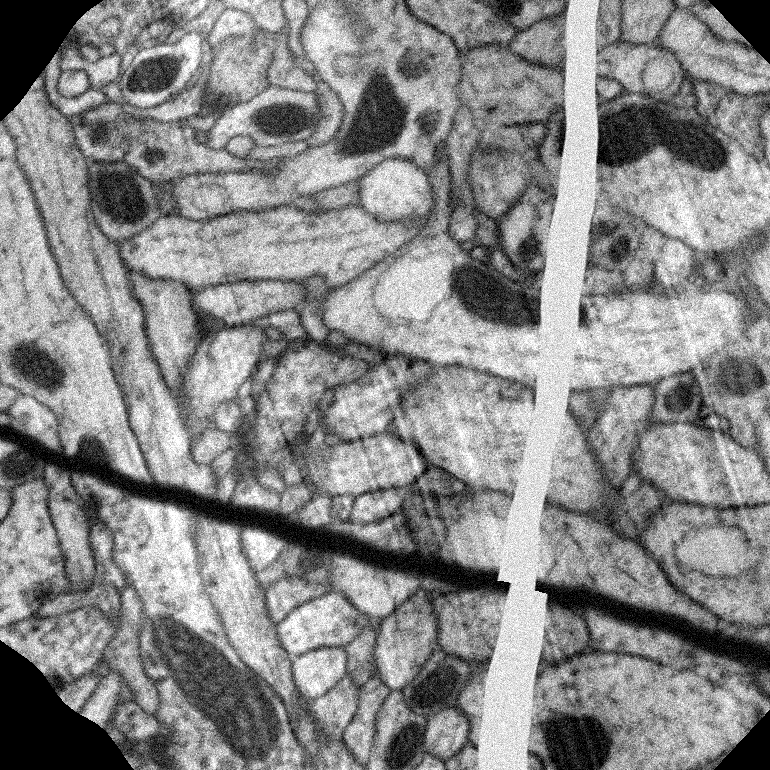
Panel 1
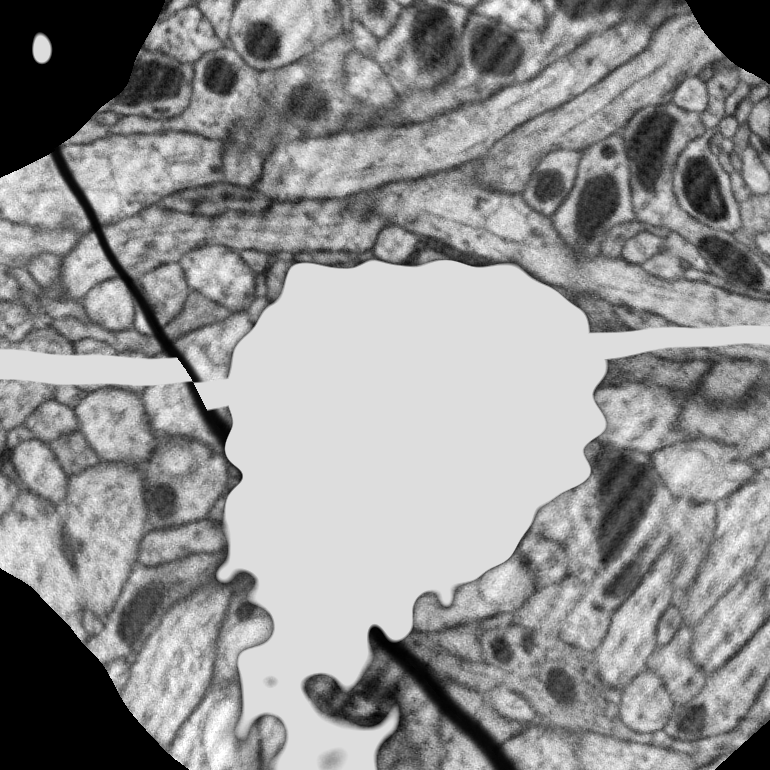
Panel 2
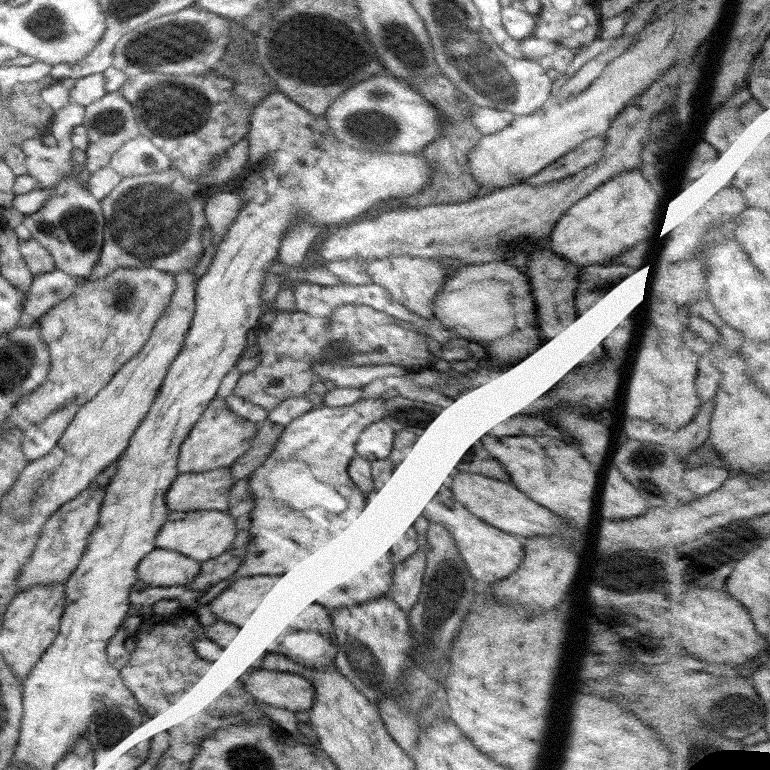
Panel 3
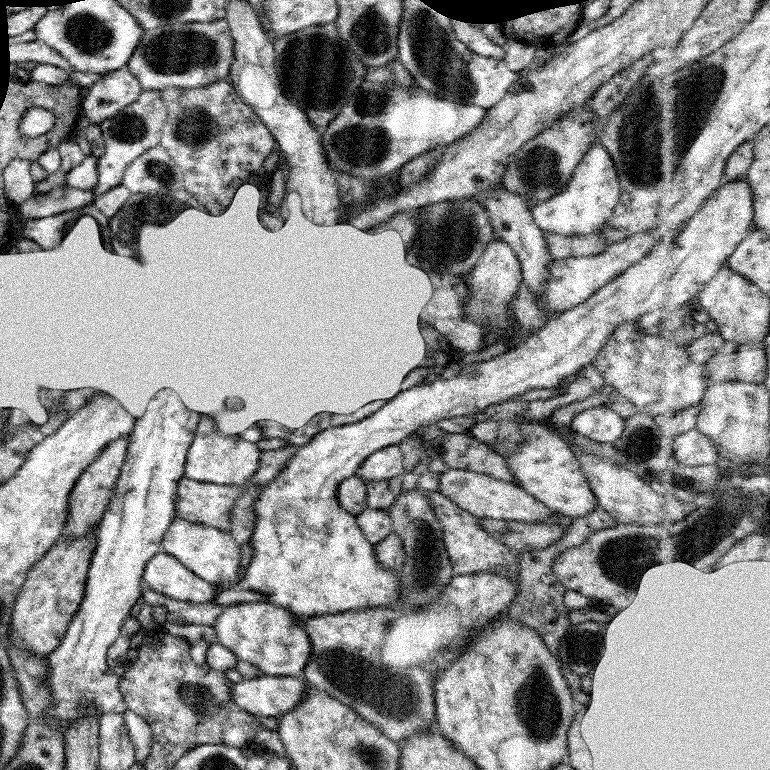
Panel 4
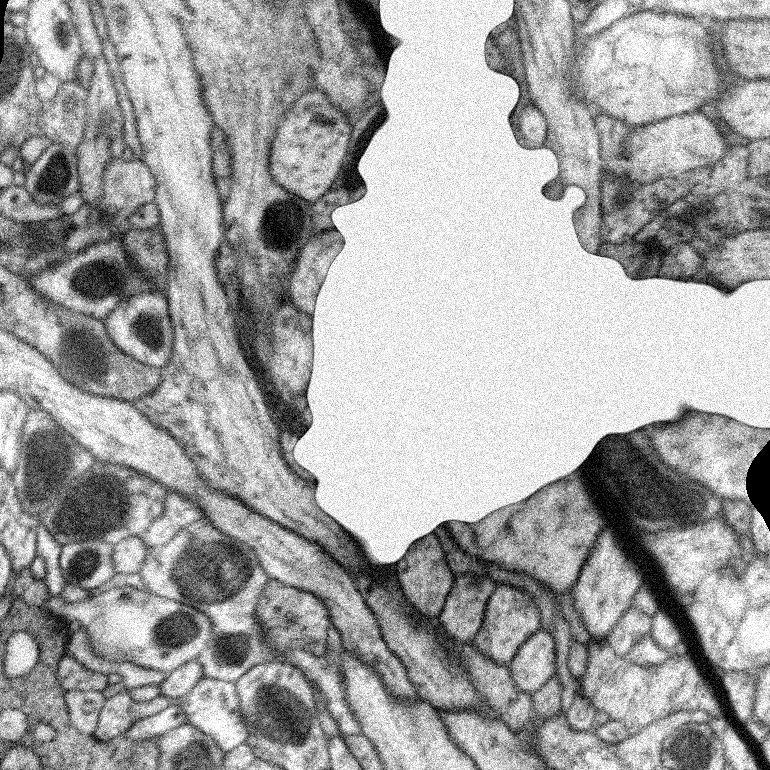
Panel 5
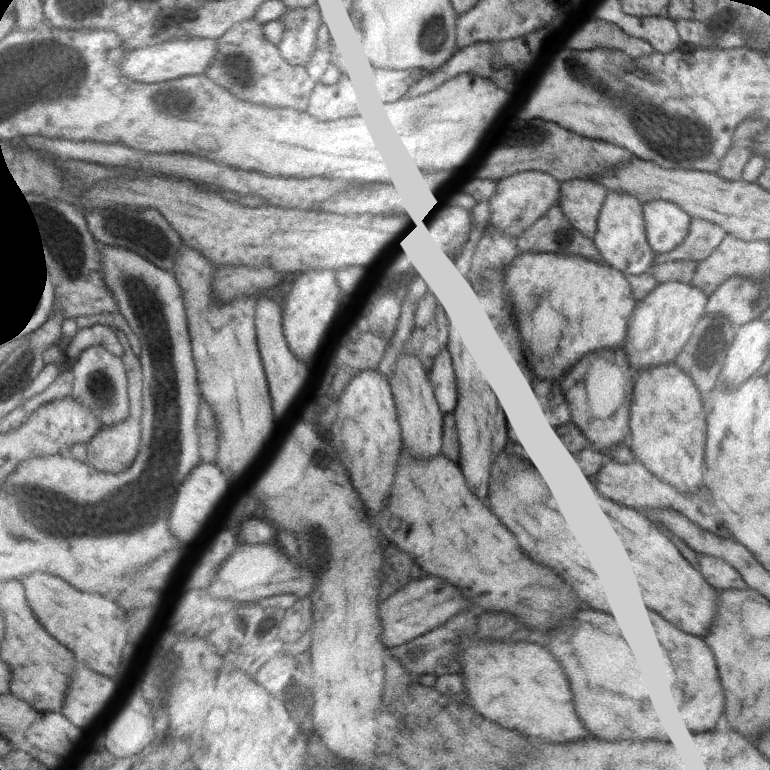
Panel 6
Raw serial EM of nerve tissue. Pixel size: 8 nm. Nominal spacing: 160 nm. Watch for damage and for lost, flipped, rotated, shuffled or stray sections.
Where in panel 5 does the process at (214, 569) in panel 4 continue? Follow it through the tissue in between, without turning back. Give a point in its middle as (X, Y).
(510, 616)

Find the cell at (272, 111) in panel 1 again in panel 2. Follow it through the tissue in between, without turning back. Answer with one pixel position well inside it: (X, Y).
(664, 264)

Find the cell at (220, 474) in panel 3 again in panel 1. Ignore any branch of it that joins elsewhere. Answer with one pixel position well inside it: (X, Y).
(281, 598)

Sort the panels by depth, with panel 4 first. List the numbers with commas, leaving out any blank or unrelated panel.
4, 3, 5, 2, 6, 1

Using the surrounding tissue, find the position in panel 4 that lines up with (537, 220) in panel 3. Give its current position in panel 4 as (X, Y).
(517, 209)

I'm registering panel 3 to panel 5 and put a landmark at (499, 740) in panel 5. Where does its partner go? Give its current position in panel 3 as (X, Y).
(67, 565)

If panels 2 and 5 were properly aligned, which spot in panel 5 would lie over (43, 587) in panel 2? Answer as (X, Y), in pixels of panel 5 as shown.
(718, 605)

